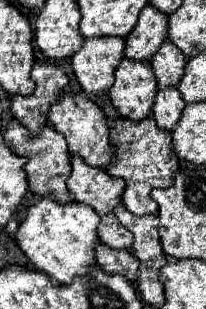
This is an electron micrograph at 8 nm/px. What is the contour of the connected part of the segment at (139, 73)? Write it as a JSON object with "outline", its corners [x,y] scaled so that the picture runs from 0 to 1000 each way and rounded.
{"outline":[[[621,184],[583,197],[553,275],[534,282],[534,320],[583,372],[621,385],[709,379],[748,340],[757,294],[767,269],[718,197]]]}

